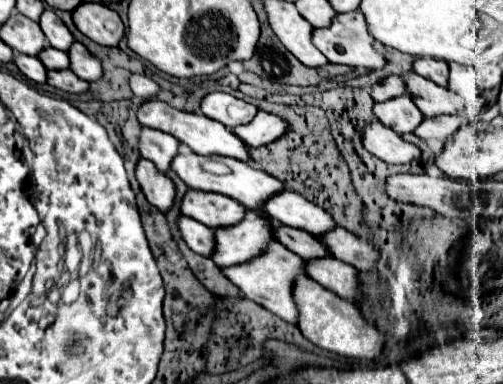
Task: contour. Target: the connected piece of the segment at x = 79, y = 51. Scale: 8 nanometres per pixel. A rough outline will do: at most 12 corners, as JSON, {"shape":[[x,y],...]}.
{"shape":[[81,43],[69,49],[71,71],[83,81],[99,81],[103,65]]}

